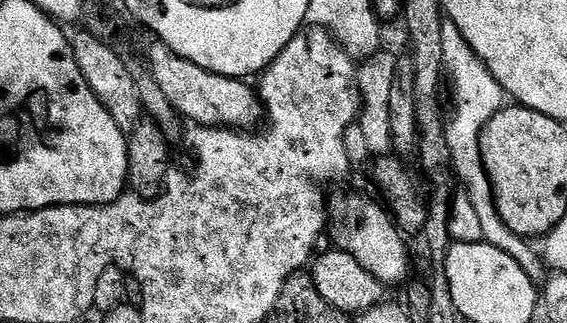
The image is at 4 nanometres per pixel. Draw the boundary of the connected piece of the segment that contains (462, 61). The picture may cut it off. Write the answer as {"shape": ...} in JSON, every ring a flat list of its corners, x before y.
{"shape":[[443,22,442,36,444,37,444,61,446,62,445,70,448,72,448,83,449,86,450,83,454,86,454,117,450,117,447,122,446,136,450,150,450,166,455,180,466,190,466,199,470,202,475,217,478,218,479,229,482,230,481,238,494,247,499,247,516,262,521,263,536,281,541,280,543,260,539,252,537,255,526,244,529,242,523,236,506,227,502,214,498,212,498,207,494,204,494,190,482,160,481,137,484,133,484,125,488,125,488,121,492,121,492,117,496,117,496,113,502,110,508,96,503,91,500,81,492,77,484,61,470,48,468,41,464,41,460,29,456,29,454,23]]}

